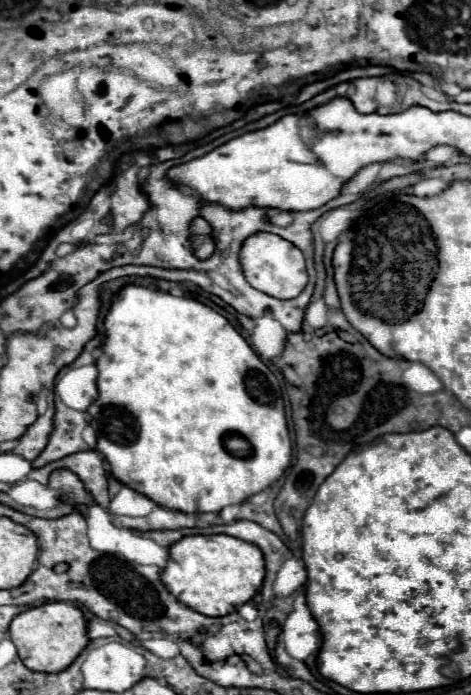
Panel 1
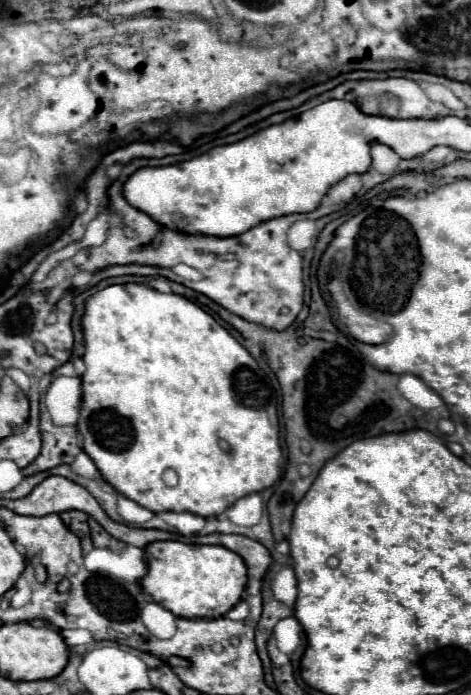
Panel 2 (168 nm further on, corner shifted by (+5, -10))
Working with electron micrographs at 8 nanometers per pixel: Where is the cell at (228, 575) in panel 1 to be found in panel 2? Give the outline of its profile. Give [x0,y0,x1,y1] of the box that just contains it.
[141,541,247,619]

